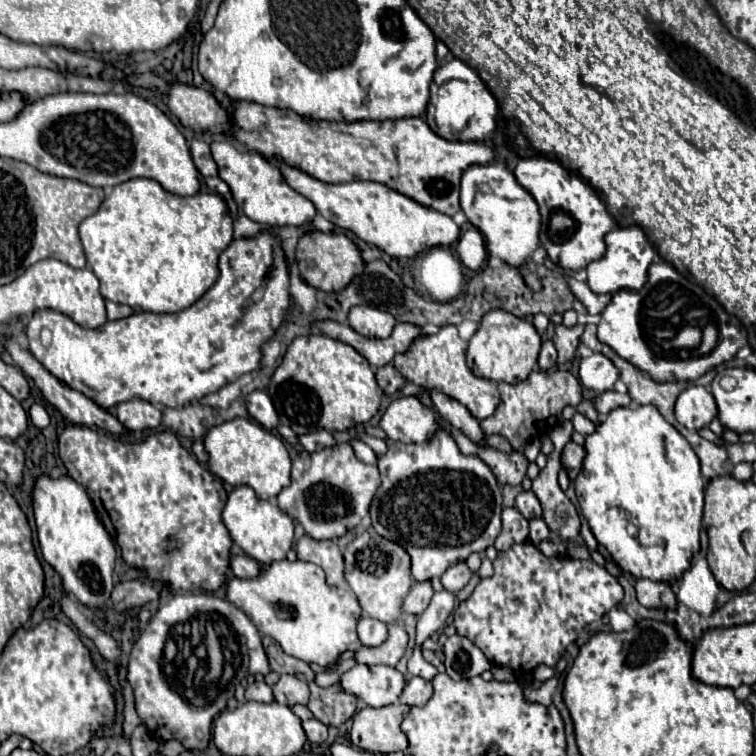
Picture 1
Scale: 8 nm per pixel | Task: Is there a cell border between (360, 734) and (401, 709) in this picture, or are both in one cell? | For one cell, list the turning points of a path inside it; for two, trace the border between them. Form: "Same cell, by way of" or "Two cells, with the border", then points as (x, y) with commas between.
Same cell, by way of (378, 717)

